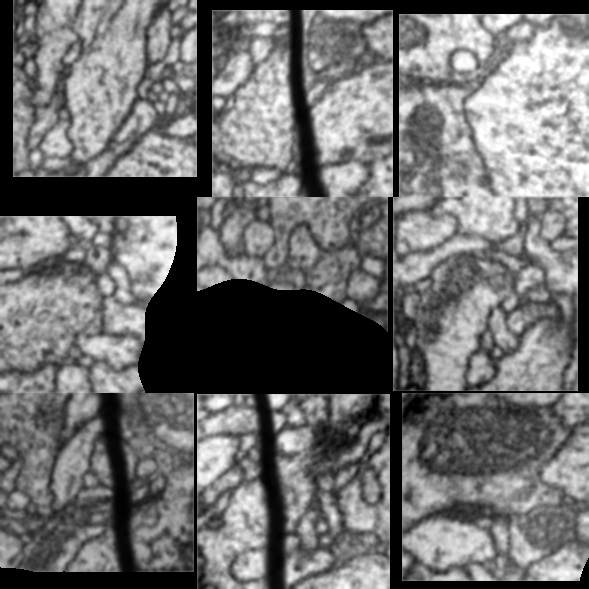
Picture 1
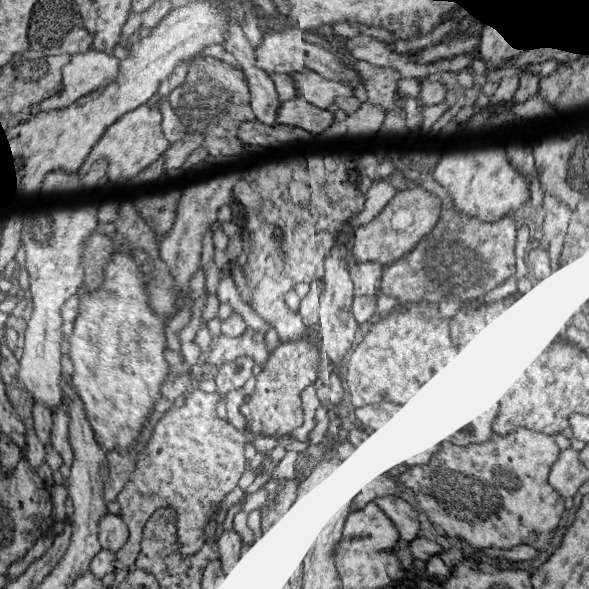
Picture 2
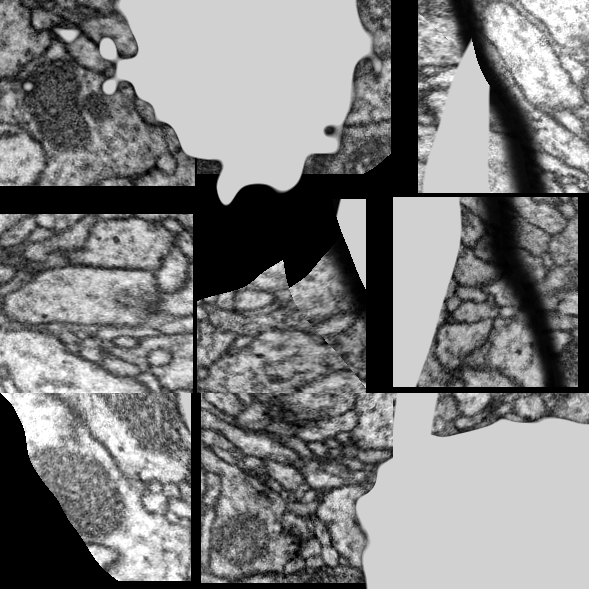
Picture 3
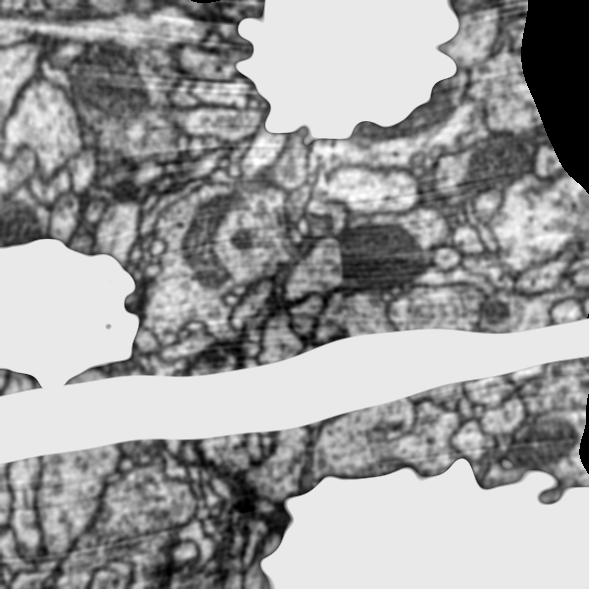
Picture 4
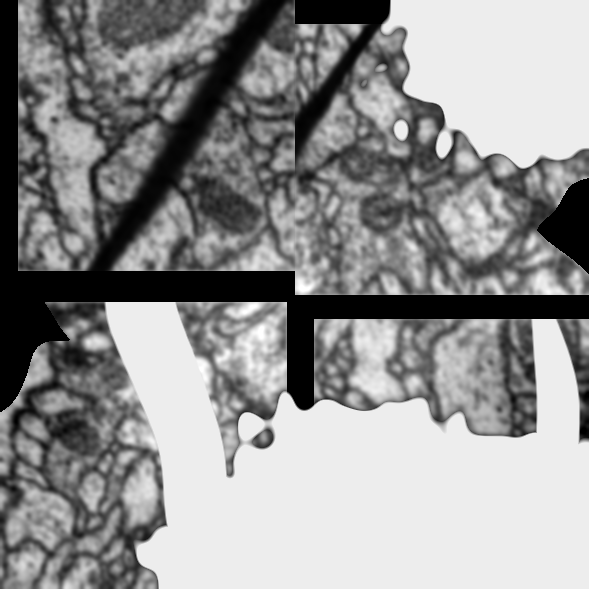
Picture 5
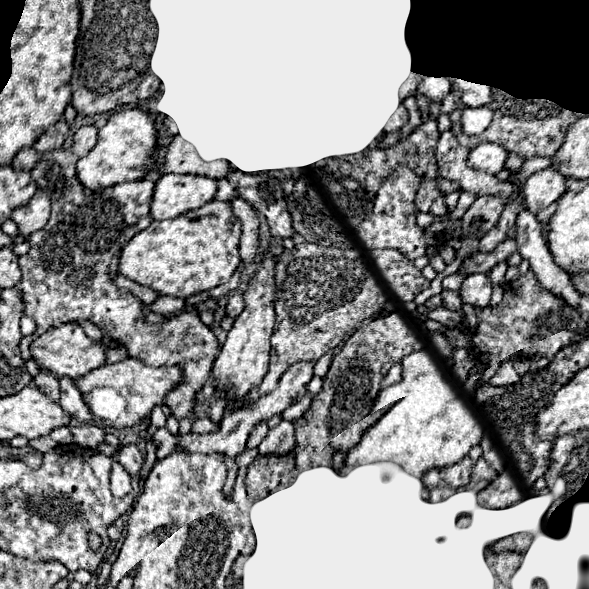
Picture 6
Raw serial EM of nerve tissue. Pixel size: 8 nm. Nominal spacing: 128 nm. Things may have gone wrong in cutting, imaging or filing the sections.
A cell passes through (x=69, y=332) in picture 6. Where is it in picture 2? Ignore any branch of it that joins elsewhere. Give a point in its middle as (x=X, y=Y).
(x=461, y=259)

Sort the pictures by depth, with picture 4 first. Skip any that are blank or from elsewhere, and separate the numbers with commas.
4, 2, 1, 5, 3, 6

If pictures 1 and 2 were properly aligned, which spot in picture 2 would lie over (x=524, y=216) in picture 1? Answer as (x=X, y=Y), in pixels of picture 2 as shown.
(x=168, y=124)

